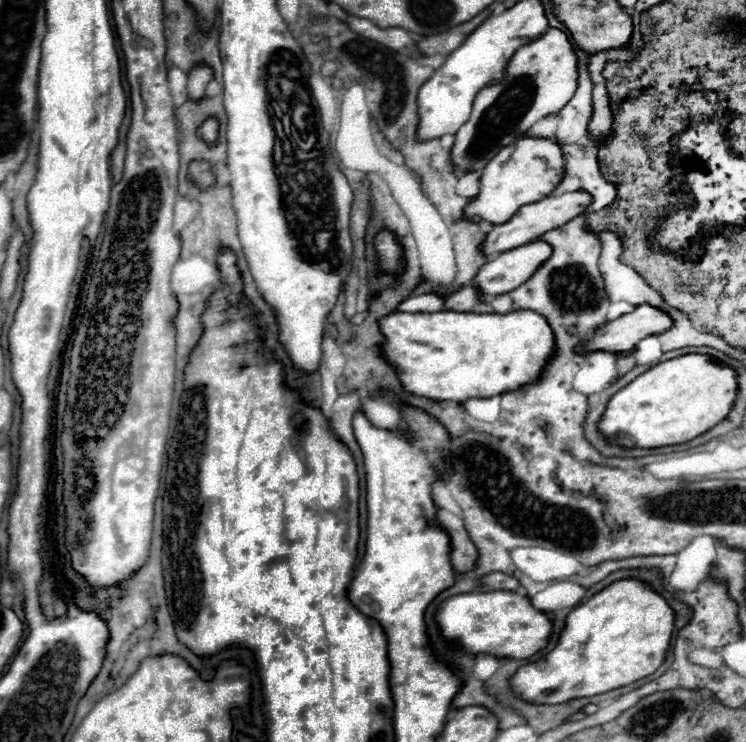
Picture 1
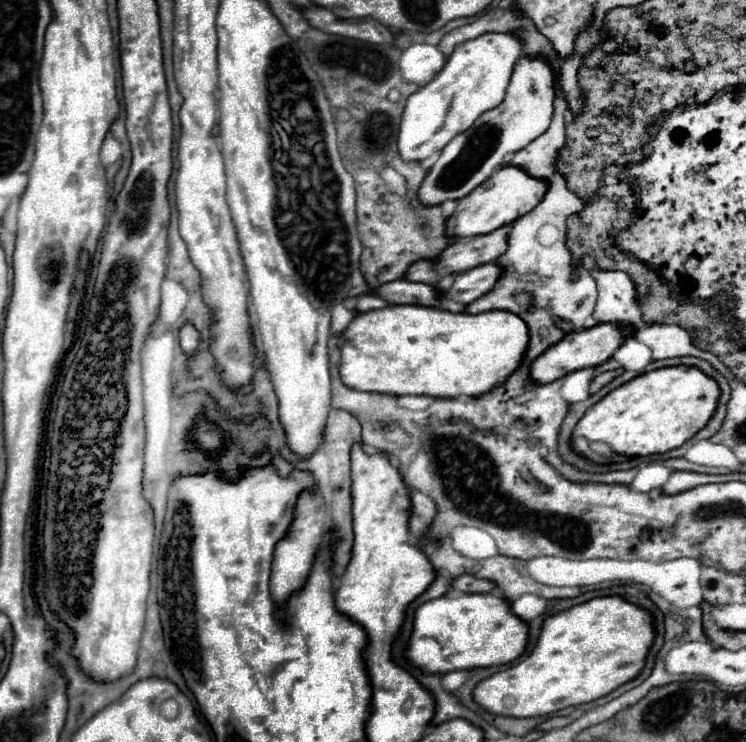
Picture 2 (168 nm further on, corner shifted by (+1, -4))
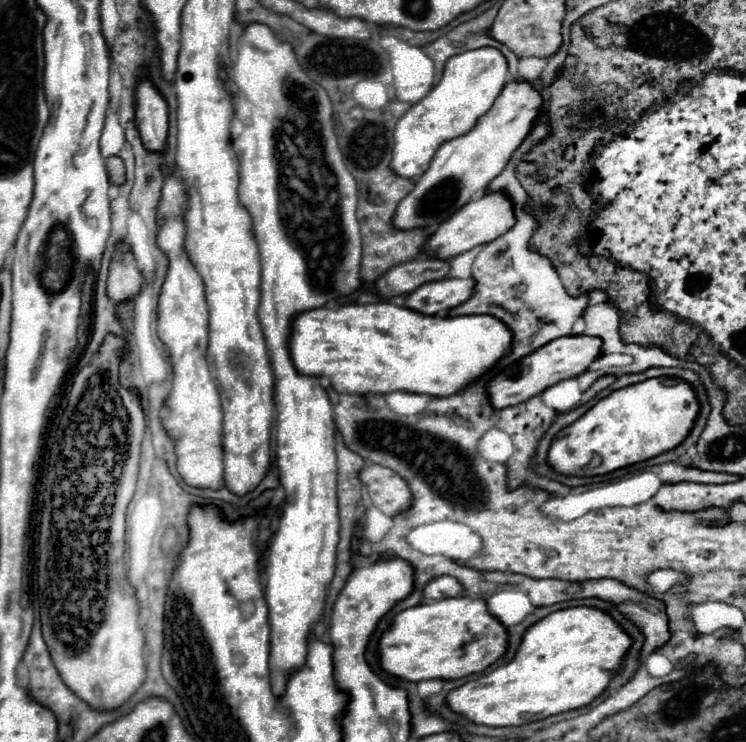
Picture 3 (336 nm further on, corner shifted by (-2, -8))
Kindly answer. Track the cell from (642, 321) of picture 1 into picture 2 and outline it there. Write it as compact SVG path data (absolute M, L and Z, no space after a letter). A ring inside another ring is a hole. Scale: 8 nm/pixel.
M597 324L597 326L581 330L581 332L571 332L569 336L561 338L557 344L547 348L537 360L533 360L533 364L529 368L529 380L533 384L549 384L549 382L555 382L555 380L567 376L569 372L575 372L581 368L595 368L595 366L607 362L607 358L613 356L613 352L627 340L627 336L629 334L625 334L625 330L615 324Z

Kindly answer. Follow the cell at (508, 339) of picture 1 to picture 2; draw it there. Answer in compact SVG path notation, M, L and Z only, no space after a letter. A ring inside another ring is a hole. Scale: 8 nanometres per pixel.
M385 306L355 314L339 334L339 376L347 388L391 396L481 396L505 382L529 342L527 324L513 312L445 312L425 306Z

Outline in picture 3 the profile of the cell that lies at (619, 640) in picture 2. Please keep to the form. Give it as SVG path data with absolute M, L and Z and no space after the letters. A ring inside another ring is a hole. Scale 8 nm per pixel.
M590 606L558 610L528 628L512 662L452 690L446 702L454 712L486 726L522 726L584 708L606 690L632 642L604 610Z

